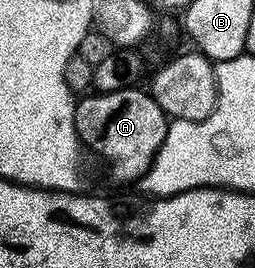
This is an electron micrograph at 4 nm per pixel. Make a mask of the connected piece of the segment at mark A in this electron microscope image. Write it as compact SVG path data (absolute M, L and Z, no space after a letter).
M141 87L106 93L90 92L76 102L73 118L82 146L105 160L115 180L133 182L144 177L159 147L163 147L170 122L163 107L155 103L152 92L145 90L144 93Z

